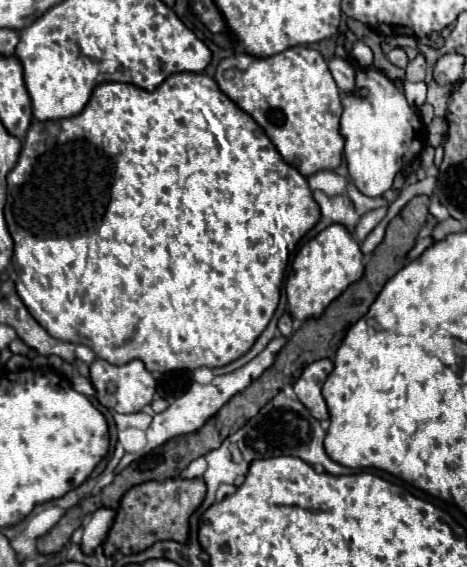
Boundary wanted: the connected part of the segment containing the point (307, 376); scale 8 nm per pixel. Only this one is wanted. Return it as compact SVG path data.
M320 359L320 361L314 361L312 365L308 365L302 371L300 379L294 383L294 391L300 399L300 403L304 403L304 407L318 421L328 419L326 401L322 397L322 385L324 385L330 371L332 371L332 361L330 359Z

